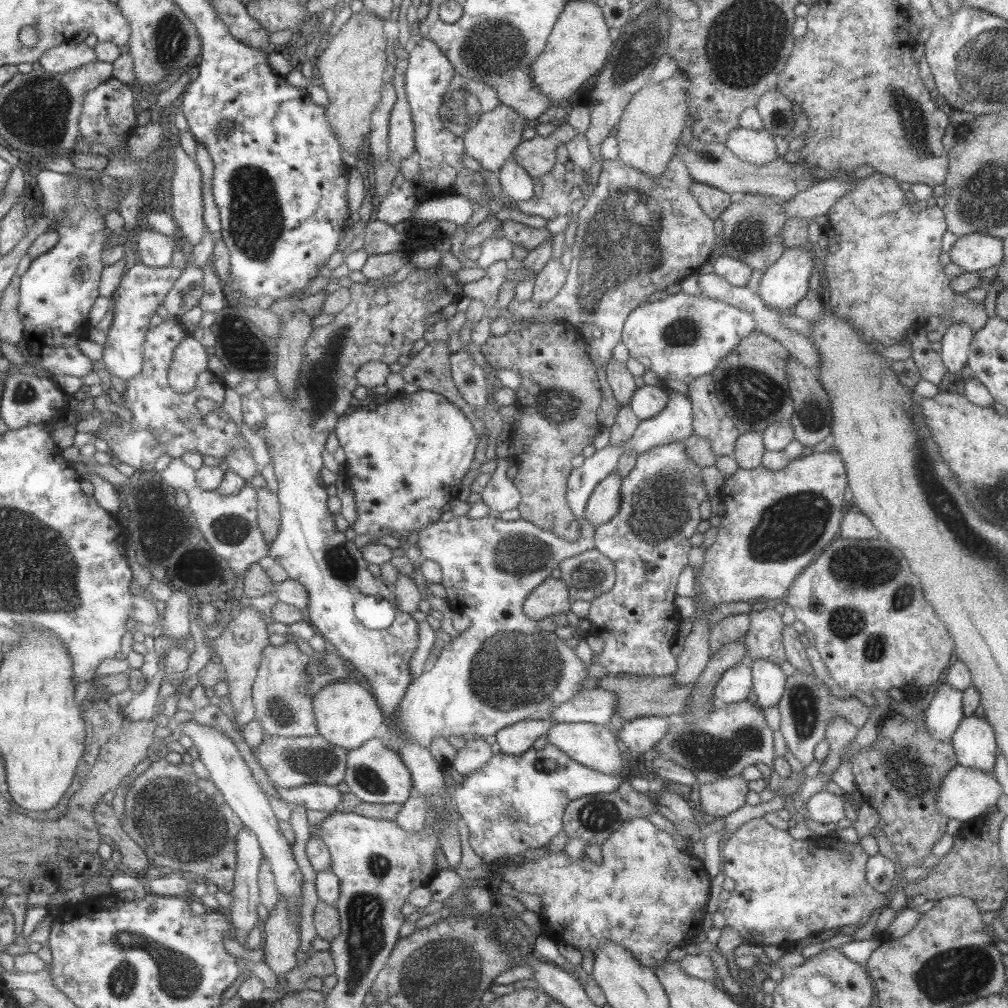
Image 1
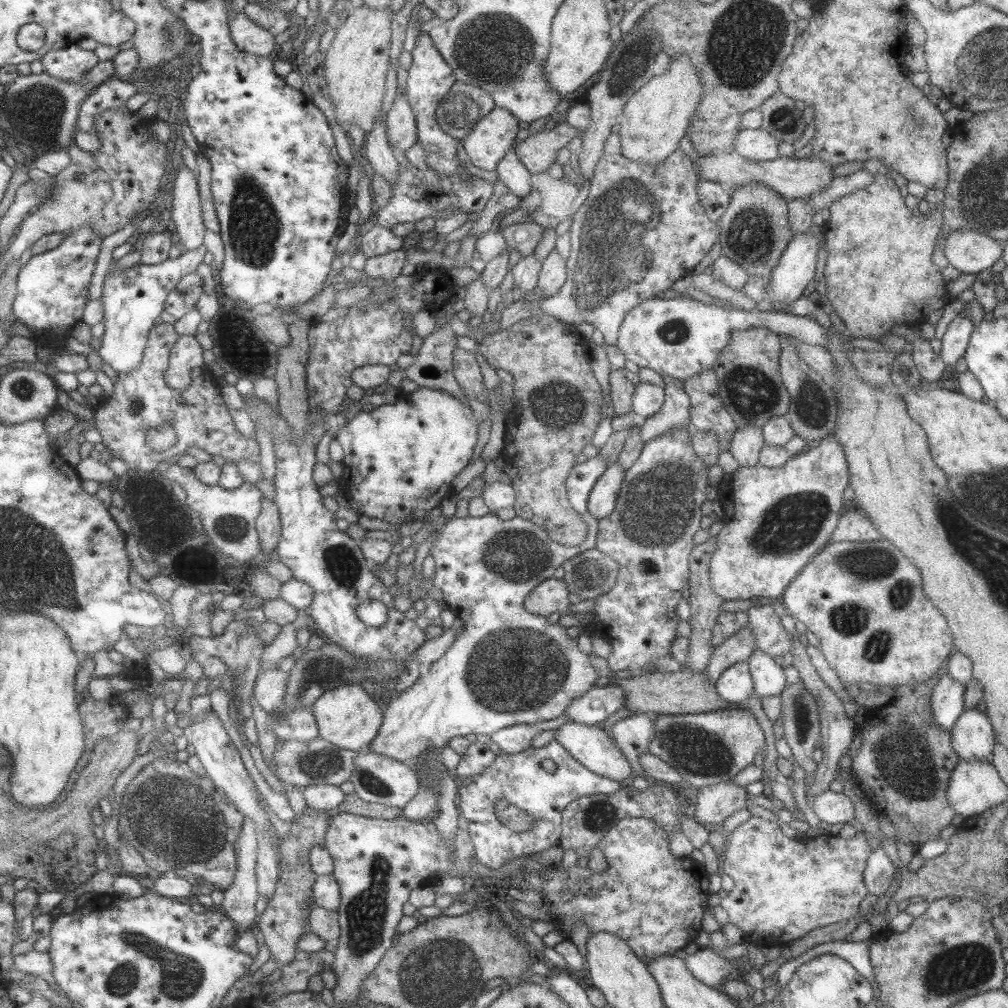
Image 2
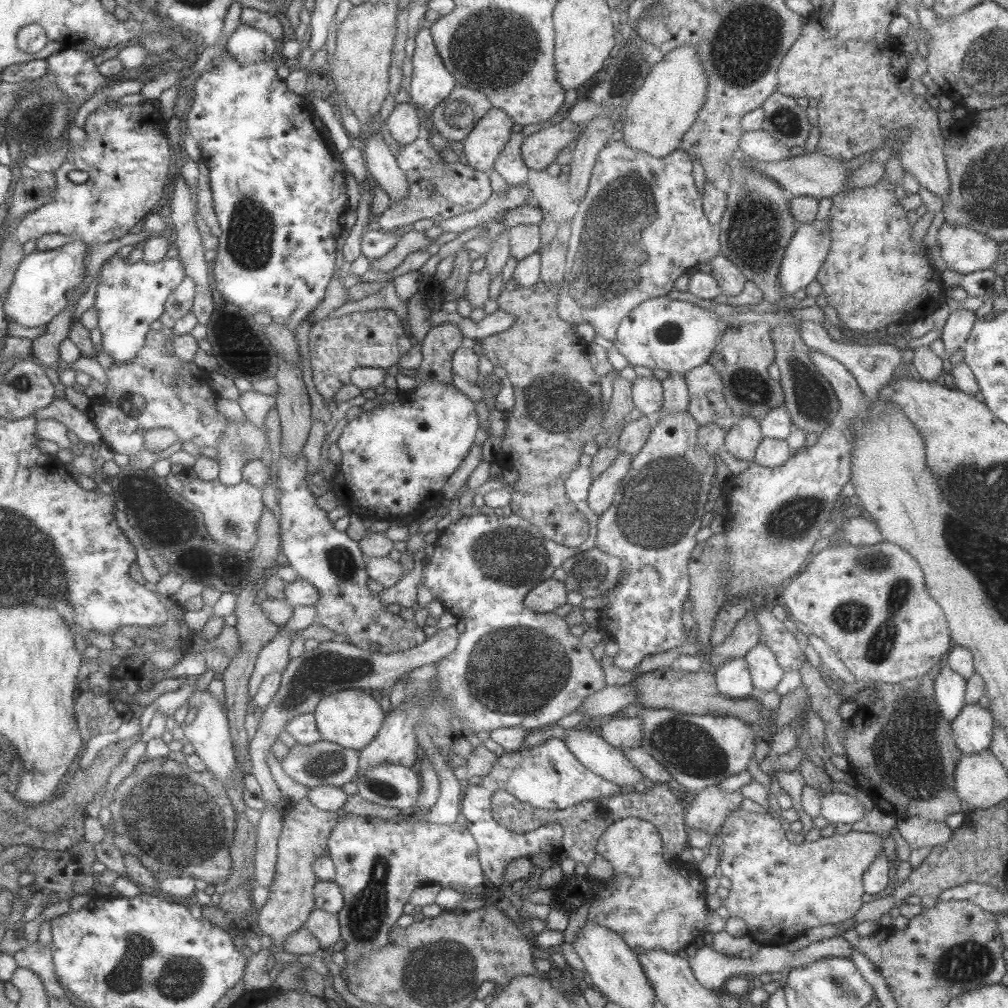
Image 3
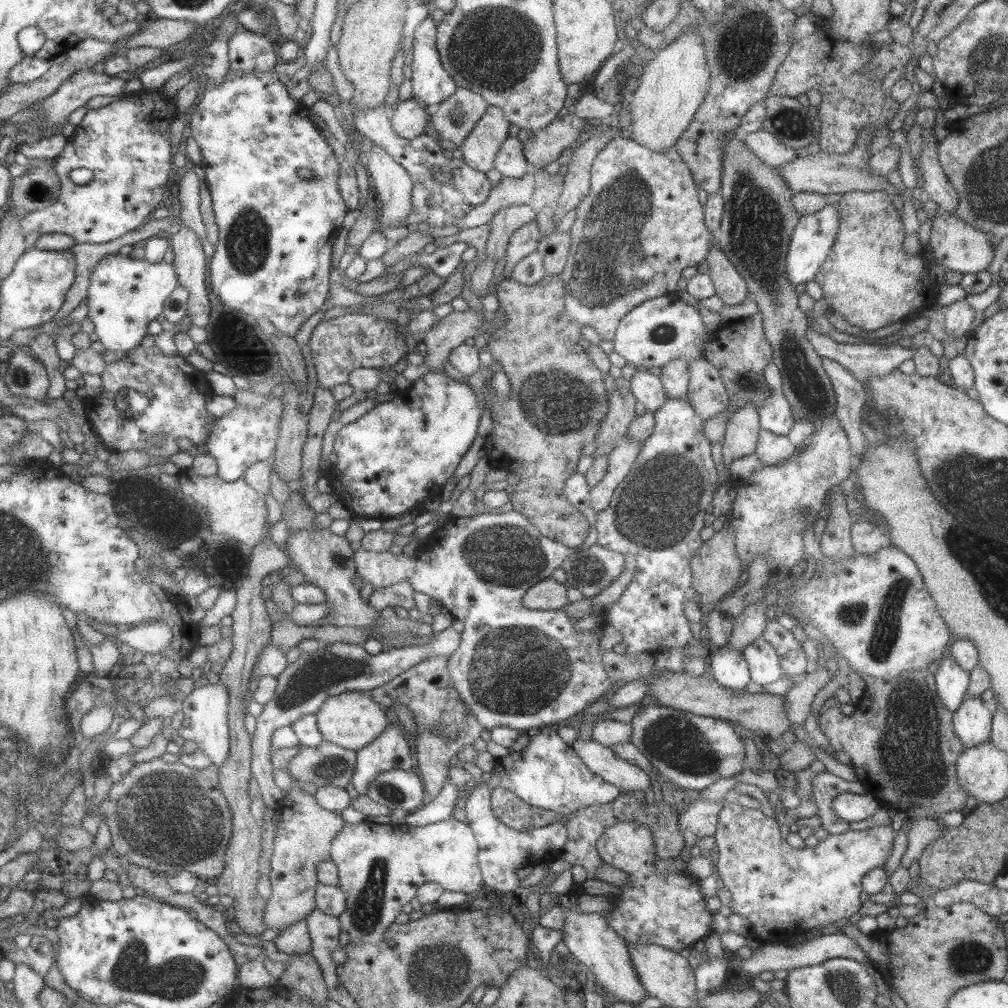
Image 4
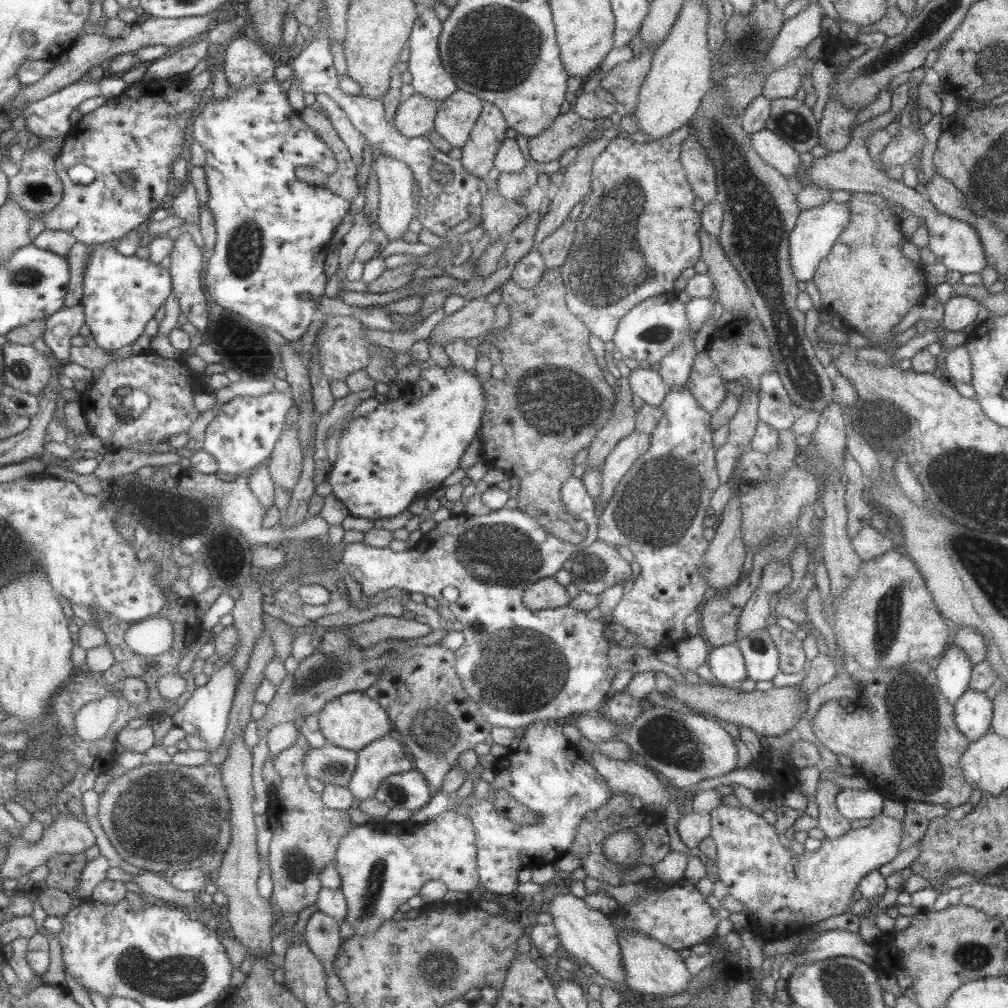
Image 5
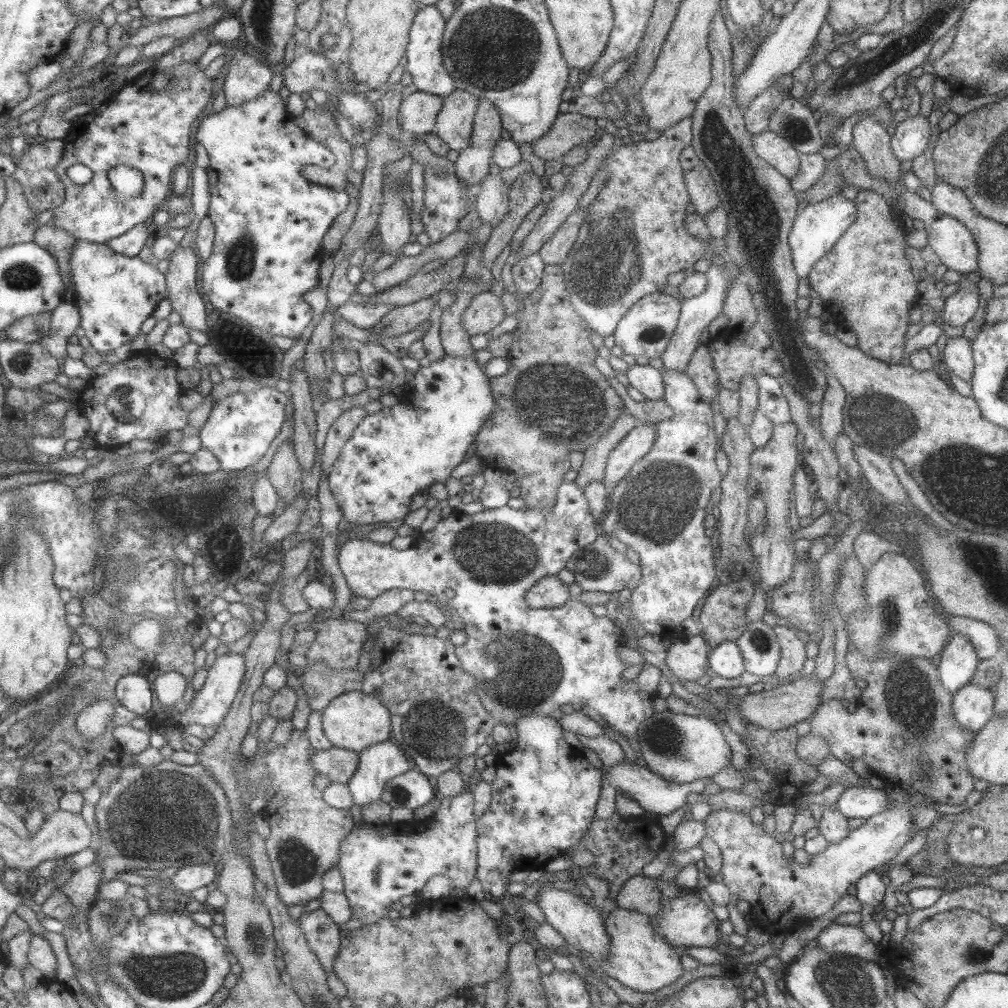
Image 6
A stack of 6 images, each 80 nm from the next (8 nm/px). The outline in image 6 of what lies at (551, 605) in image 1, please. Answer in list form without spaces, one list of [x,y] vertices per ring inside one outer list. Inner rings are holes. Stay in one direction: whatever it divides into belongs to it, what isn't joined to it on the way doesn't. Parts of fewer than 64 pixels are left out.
[[[556,575],[544,576],[525,593],[525,602],[531,609],[559,608],[570,599],[567,587]]]

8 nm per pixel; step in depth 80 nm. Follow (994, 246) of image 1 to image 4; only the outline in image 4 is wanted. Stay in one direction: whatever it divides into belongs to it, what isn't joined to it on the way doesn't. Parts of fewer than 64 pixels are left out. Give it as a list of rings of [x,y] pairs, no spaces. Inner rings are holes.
[[[939,211],[936,212],[931,222],[928,244],[936,262],[941,264],[945,270],[971,274],[987,268],[993,256],[993,247],[988,233],[973,228],[953,215],[941,214]]]

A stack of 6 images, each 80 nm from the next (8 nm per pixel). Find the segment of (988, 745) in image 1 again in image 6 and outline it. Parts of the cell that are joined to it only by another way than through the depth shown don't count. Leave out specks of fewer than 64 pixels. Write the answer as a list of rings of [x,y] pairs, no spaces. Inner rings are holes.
[[[965,683],[952,694],[951,708],[954,719],[975,734],[994,713],[994,693],[987,687]]]

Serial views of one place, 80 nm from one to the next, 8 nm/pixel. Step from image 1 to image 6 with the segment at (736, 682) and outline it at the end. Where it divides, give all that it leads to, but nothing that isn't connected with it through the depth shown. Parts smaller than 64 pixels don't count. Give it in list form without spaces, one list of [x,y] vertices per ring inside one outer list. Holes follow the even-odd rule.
[[[724,640],[712,647],[707,657],[708,668],[721,678],[735,678],[744,671],[744,660],[736,641]]]

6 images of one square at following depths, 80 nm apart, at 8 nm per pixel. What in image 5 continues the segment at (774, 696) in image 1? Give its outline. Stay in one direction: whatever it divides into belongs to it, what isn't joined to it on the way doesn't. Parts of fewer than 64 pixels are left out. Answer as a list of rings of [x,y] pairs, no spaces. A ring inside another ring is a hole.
[[[758,628],[734,642],[741,651],[746,676],[754,682],[771,680],[778,669],[778,650],[766,629]]]

